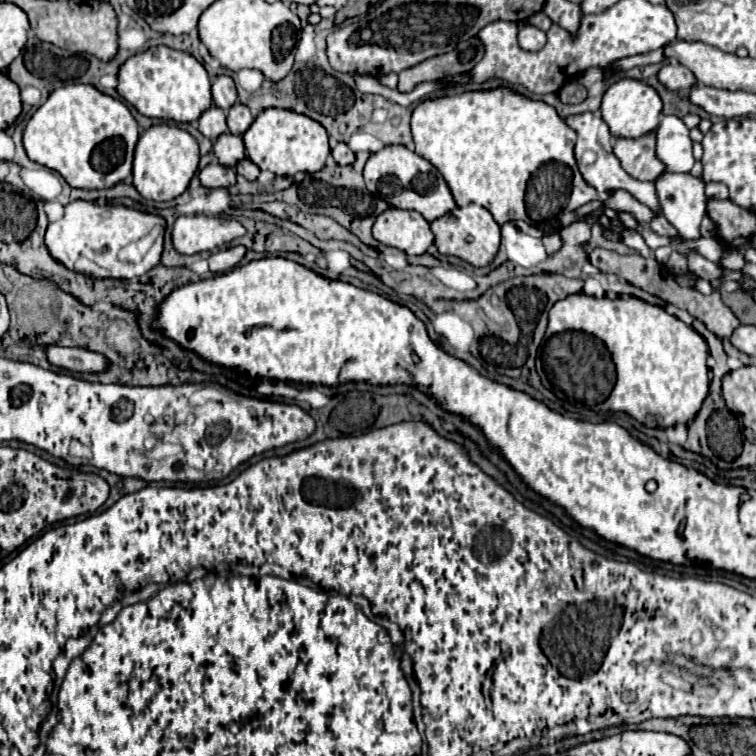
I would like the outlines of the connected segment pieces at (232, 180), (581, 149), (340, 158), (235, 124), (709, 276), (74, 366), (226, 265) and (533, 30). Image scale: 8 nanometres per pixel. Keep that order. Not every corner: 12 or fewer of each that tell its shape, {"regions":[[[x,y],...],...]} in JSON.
{"regions":[[[210,162],[198,174],[204,188],[236,184],[232,168]],[[600,114],[566,118],[576,162],[598,192],[624,188],[656,212],[660,236],[680,238],[660,214],[656,186],[624,172]],[[346,144],[332,148],[332,156],[340,166],[356,160],[354,152]],[[244,104],[228,110],[228,132],[242,136],[254,118]],[[688,252],[690,272],[716,280],[722,270],[698,252]],[[50,346],[52,366],[100,374],[108,358],[84,348]],[[244,246],[214,252],[212,272],[234,268],[246,254]],[[526,24],[518,32],[518,44],[536,52],[546,44],[546,32]]]}

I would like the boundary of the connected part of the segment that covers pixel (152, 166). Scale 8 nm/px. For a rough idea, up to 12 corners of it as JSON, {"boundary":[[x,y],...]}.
{"boundary":[[168,124],[136,144],[134,188],[174,200],[200,162],[198,142]]}

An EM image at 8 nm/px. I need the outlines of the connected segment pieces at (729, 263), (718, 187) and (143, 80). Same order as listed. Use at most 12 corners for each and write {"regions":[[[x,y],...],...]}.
{"regions":[[[740,252],[722,256],[722,266],[742,270],[746,260]],[[720,182],[706,184],[708,198],[728,198],[728,188]],[[186,52],[124,62],[118,94],[140,114],[196,122],[210,78]]]}

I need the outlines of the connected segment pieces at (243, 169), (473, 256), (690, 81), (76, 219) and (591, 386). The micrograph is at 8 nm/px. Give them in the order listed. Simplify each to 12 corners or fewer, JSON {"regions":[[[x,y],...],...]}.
{"regions":[[[252,160],[238,164],[238,174],[246,180],[256,180],[260,168]],[[478,204],[434,220],[440,254],[476,268],[500,246],[500,226]],[[682,64],[662,66],[658,80],[670,92],[696,86]],[[76,200],[48,224],[44,244],[74,270],[80,256],[130,280],[160,262],[164,234],[136,264],[126,244],[166,220]],[[572,294],[550,384],[648,428],[688,424],[708,346],[664,308]]]}

